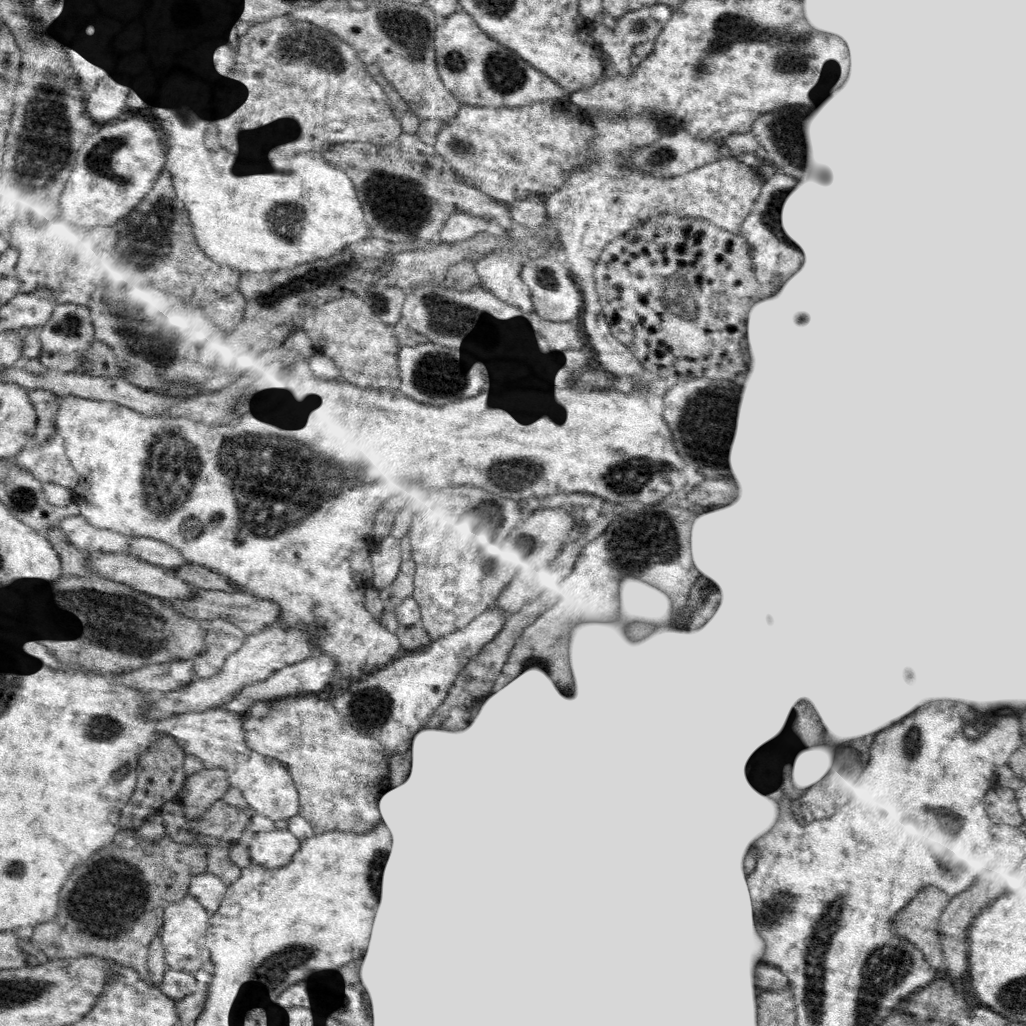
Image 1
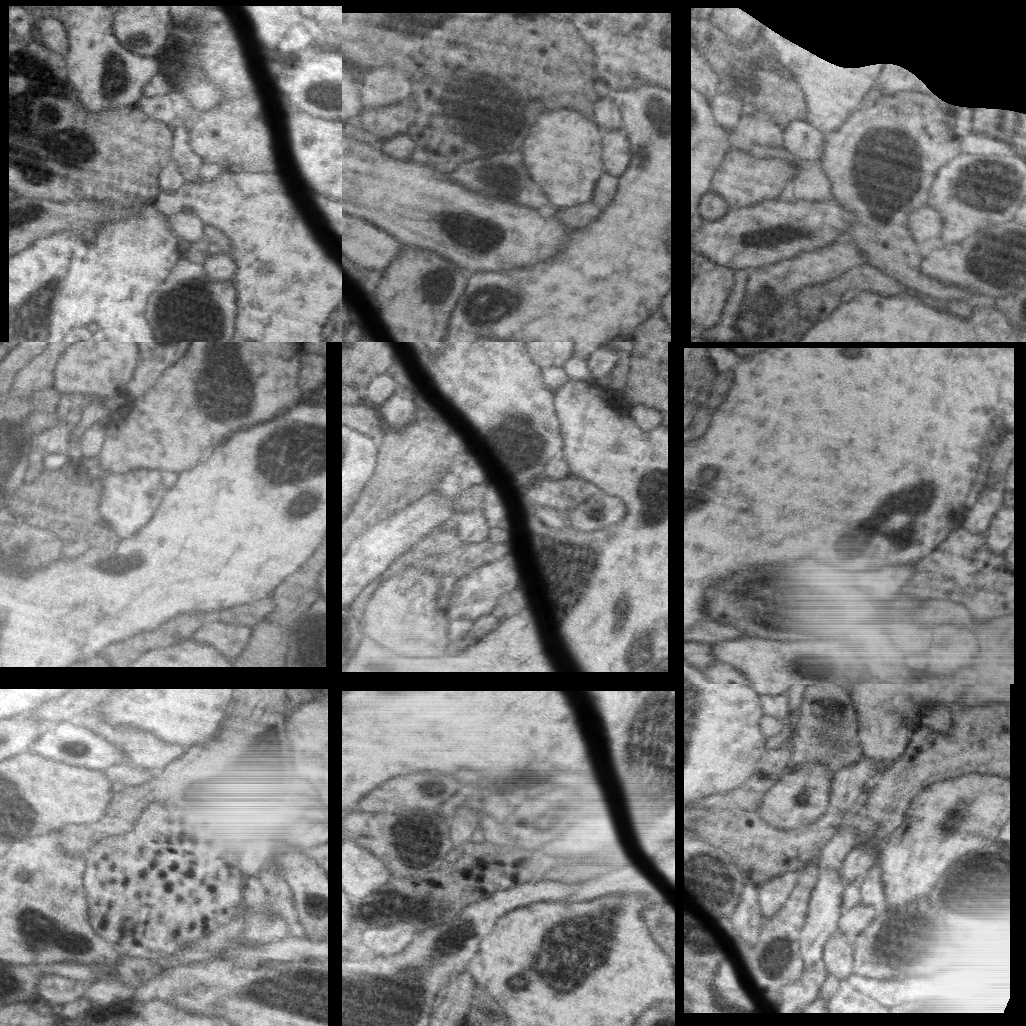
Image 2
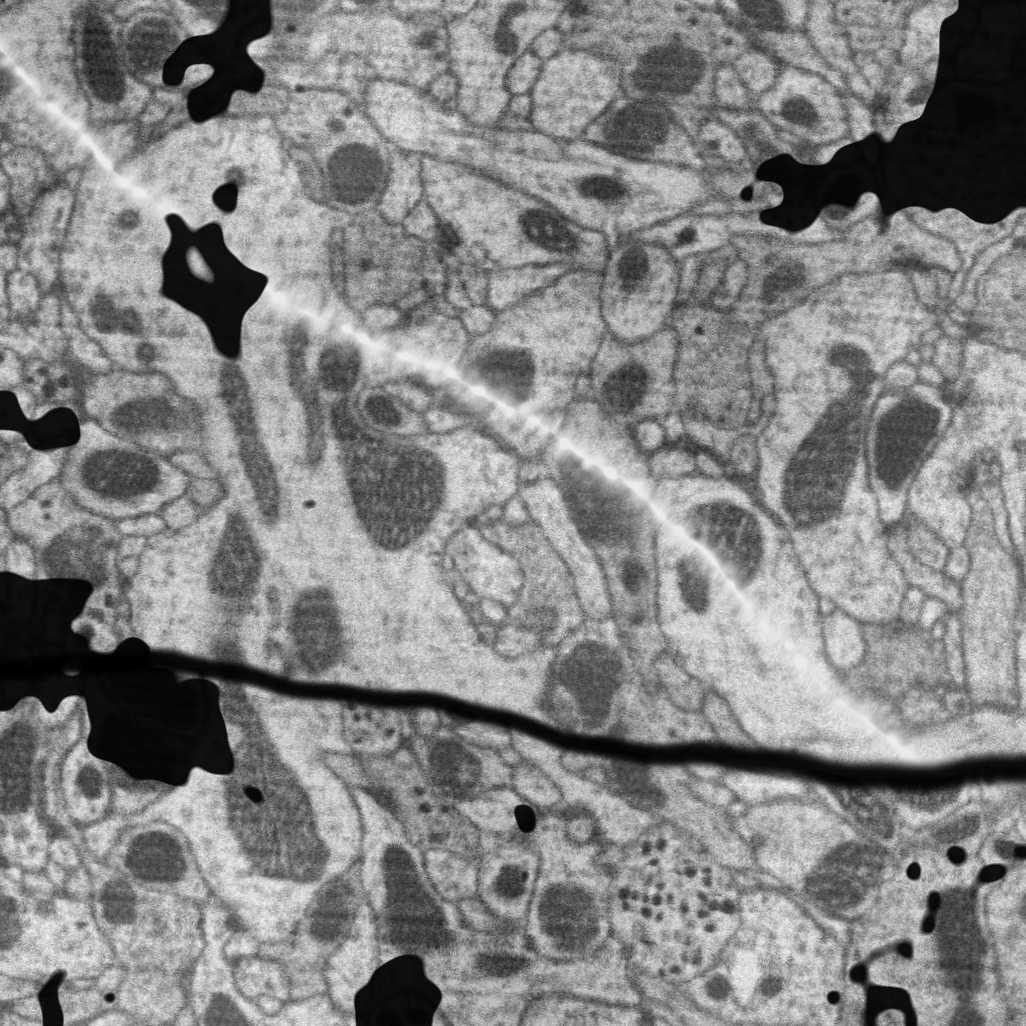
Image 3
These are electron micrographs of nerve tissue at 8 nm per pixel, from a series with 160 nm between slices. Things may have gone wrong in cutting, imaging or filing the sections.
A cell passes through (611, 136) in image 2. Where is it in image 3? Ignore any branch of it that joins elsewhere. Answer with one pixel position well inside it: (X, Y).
(520, 75)

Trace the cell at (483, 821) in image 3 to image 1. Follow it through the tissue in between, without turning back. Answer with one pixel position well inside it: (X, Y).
(498, 272)

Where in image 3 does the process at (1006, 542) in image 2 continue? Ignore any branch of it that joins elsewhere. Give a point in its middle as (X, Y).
(24, 299)

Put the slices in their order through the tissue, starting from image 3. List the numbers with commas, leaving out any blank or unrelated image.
3, 2, 1

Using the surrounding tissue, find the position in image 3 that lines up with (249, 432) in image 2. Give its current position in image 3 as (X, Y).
(768, 526)

